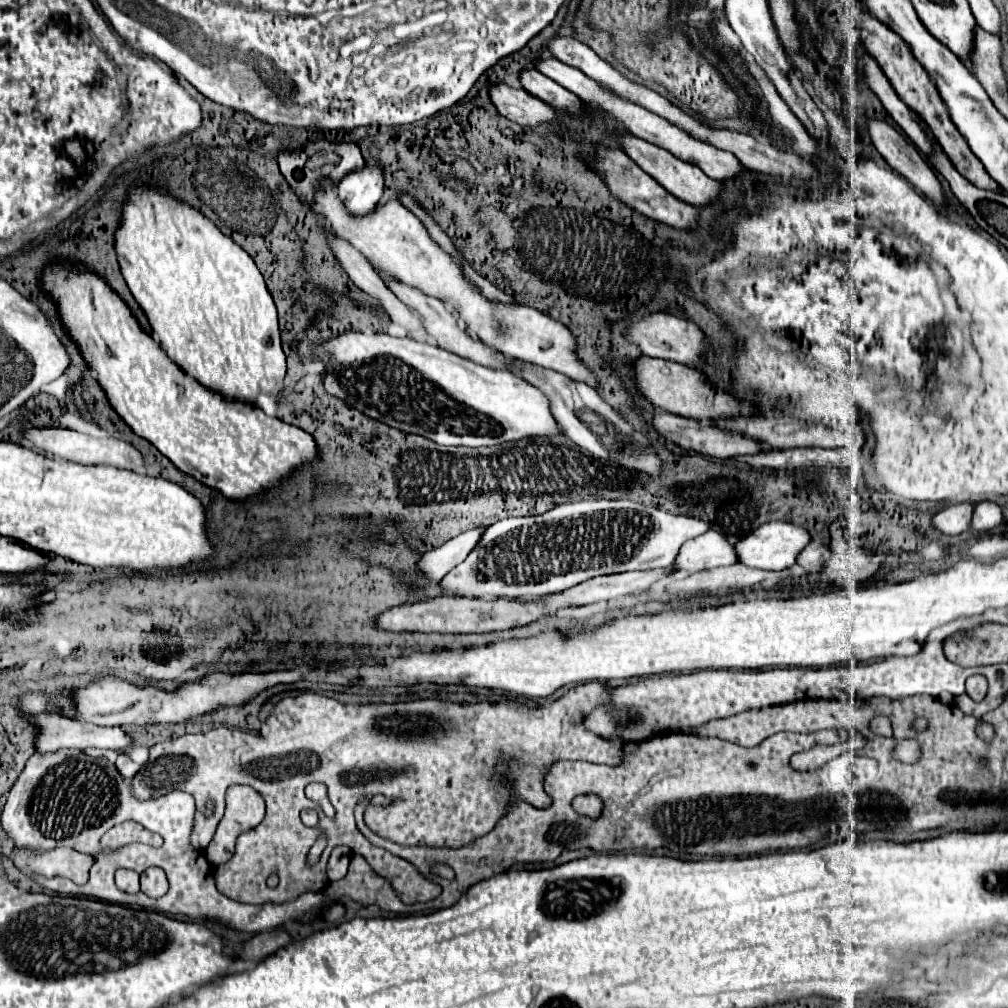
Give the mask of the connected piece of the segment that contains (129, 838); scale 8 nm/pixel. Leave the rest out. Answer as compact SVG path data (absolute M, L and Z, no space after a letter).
M124 822L124 824L110 828L102 836L100 842L108 850L118 850L118 848L124 848L132 842L140 842L140 844L148 844L148 846L156 848L156 846L160 846L160 836L154 832L148 832L144 826L140 826L136 822Z

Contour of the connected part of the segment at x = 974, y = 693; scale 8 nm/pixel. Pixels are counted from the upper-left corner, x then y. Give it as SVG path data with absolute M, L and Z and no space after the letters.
M970 676L966 680L966 694L972 700L976 700L976 702L984 700L986 698L986 692L988 692L988 680L984 676Z

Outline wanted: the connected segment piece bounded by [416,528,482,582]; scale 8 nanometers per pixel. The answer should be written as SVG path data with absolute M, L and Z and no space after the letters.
M482 528L468 530L468 532L448 540L446 544L432 548L430 552L422 554L422 558L416 564L416 570L428 582L440 582L454 566L458 566L470 554L470 550L476 546L480 534L482 534Z

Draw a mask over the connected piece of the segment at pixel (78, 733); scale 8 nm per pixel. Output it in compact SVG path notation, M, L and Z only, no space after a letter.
M38 714L32 716L30 722L34 722L40 728L40 734L36 738L36 750L38 752L56 752L62 748L76 748L76 750L86 750L86 748L108 748L108 750L126 750L134 744L132 736L126 734L120 726L96 726L96 724L86 724L86 722L76 722L60 716L48 716L48 714Z

